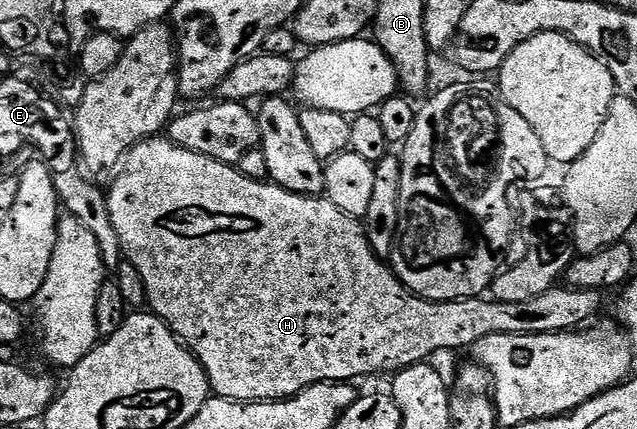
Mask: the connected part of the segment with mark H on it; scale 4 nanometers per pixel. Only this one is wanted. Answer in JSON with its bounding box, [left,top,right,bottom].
[105,137,602,403]

